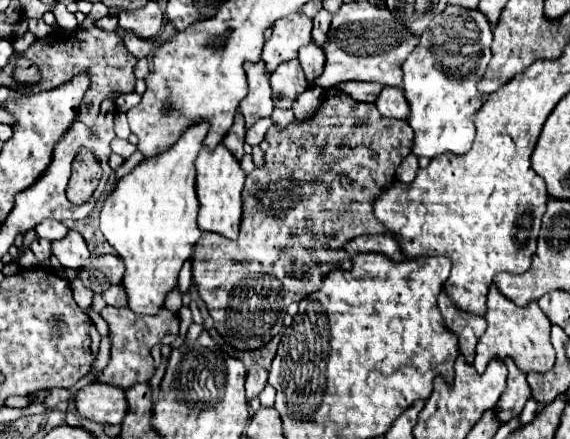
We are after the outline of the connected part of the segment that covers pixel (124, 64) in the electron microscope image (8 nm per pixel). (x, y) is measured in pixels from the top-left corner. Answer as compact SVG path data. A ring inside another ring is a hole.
M98 27L94 29L86 29L86 31L64 31L64 29L54 29L54 33L36 39L32 43L32 47L22 53L24 59L30 59L38 65L42 81L40 87L48 89L48 87L56 87L62 85L64 81L70 81L72 77L76 77L82 71L90 73L90 89L86 91L82 105L80 105L80 121L84 121L86 125L92 125L100 113L100 103L104 97L112 95L112 93L130 93L134 91L134 65L136 65L136 57L126 49L124 41L110 31L102 31ZM46 73L50 73L52 81L46 81Z

